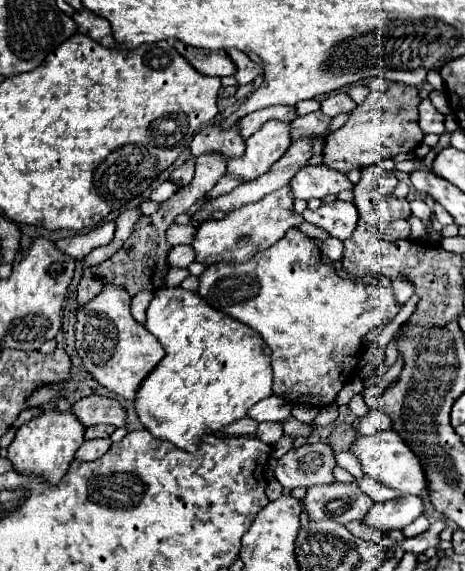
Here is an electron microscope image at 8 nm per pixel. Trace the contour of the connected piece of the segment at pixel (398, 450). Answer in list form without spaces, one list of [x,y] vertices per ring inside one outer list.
[[[380,430],[374,436],[360,436],[352,446],[350,452],[360,460],[362,472],[372,476],[374,480],[386,484],[392,490],[398,490],[400,494],[424,494],[426,480],[424,480],[424,470],[418,460],[418,456],[404,444],[400,436],[392,430]]]

